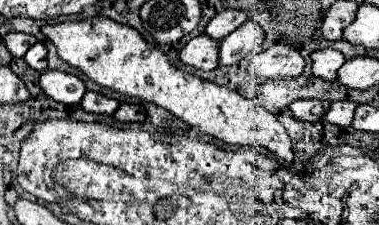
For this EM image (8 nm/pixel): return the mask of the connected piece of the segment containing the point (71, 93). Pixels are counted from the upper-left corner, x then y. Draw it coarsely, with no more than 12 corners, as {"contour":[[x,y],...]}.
{"contour":[[43,71],[39,85],[63,105],[79,105],[85,85],[77,75]]}

